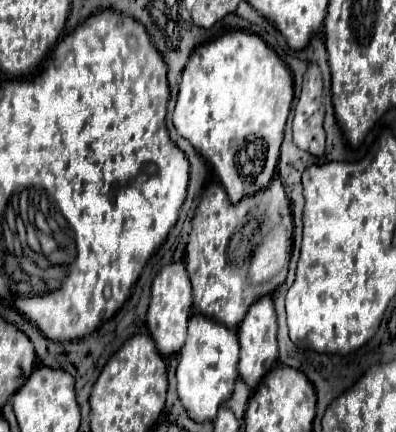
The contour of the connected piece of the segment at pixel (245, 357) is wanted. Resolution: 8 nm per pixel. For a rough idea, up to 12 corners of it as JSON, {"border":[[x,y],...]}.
{"border":[[259,298],[237,328],[239,376],[255,390],[277,366],[277,316]]}

